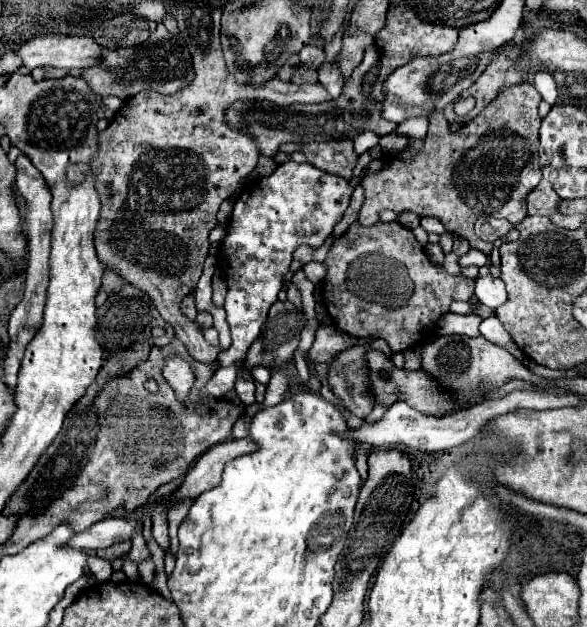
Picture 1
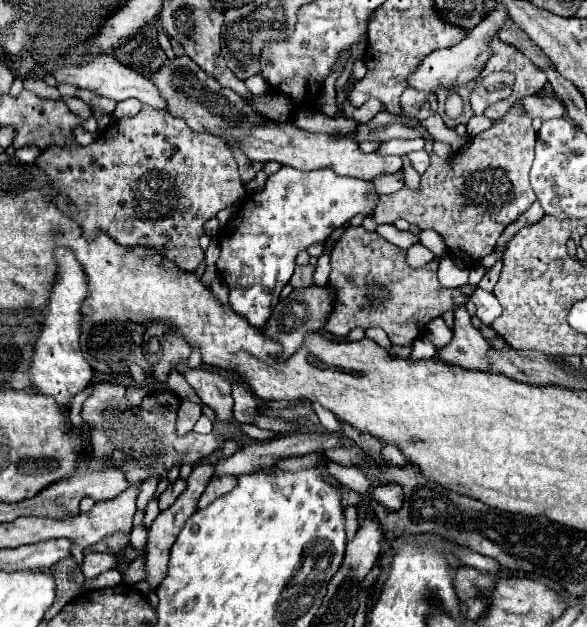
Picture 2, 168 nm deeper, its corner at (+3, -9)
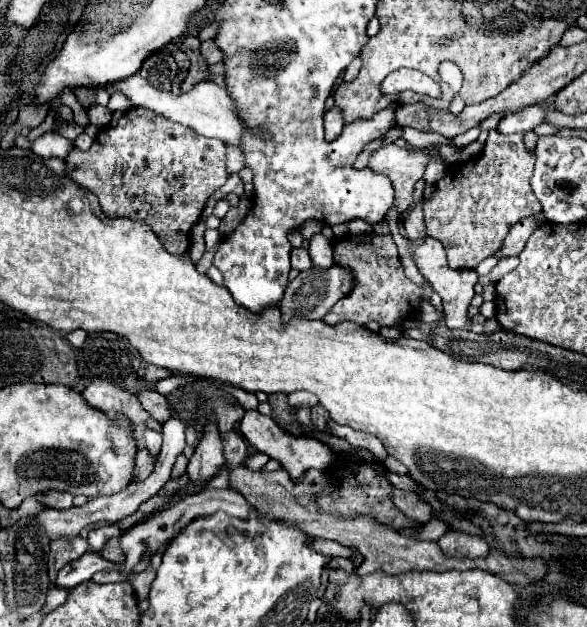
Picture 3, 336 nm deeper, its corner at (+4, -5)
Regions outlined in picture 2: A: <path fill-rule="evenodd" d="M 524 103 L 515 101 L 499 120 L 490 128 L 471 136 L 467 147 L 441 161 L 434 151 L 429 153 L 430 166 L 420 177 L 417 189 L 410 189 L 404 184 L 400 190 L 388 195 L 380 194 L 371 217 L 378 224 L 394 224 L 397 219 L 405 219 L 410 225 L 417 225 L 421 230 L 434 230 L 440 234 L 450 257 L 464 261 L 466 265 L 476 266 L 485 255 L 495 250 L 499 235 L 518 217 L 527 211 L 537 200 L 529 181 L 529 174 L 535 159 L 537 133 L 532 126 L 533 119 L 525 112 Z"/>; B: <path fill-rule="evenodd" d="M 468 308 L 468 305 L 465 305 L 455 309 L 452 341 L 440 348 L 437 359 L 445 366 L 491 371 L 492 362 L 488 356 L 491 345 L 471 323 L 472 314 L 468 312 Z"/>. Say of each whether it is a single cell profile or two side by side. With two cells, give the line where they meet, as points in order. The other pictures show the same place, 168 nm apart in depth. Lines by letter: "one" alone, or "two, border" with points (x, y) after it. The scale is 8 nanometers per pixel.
A: one
B: one

